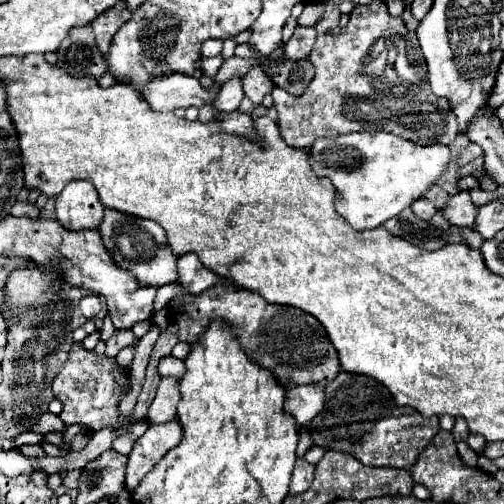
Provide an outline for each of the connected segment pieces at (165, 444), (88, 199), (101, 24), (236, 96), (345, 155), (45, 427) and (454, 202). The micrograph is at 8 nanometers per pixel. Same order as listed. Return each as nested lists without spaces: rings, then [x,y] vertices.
[[[177,420],[167,424],[151,424],[147,432],[137,440],[129,454],[127,474],[125,474],[125,488],[133,492],[141,478],[173,448],[181,442],[181,426]]]
[[[69,182],[55,198],[57,222],[67,230],[97,230],[103,222],[103,210],[91,182]]]
[[[117,2],[113,8],[109,8],[105,14],[97,16],[93,20],[93,30],[95,30],[95,36],[97,36],[97,46],[101,50],[101,54],[105,56],[107,50],[109,50],[109,44],[111,44],[111,38],[115,36],[115,32],[131,18],[131,12],[125,8],[123,2]]]
[[[231,78],[223,84],[217,100],[215,100],[215,106],[219,110],[225,110],[225,112],[233,112],[239,108],[241,100],[243,100],[243,86],[241,86],[241,78]]]
[[[383,130],[319,138],[313,142],[313,148],[309,148],[309,154],[313,172],[321,178],[329,178],[337,190],[335,210],[355,230],[373,230],[403,212],[419,200],[431,184],[435,184],[451,162],[451,152],[447,146],[417,146]]]
[[[43,414],[39,418],[39,422],[33,426],[33,432],[41,432],[41,434],[49,434],[49,432],[65,432],[65,422],[61,422],[59,416],[55,414]]]
[[[457,192],[455,196],[451,196],[441,212],[445,214],[445,218],[449,218],[449,222],[453,222],[453,226],[473,226],[475,222],[475,206],[469,198],[469,192]]]

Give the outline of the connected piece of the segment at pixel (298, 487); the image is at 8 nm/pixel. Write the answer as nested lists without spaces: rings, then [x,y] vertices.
[[[299,458],[295,462],[295,470],[293,470],[293,478],[291,478],[291,494],[303,494],[311,482],[313,482],[313,472],[315,466],[311,466],[305,458]]]

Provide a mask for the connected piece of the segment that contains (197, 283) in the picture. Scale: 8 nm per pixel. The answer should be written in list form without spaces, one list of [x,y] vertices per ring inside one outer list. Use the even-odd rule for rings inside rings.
[[[185,254],[179,258],[179,284],[187,292],[199,294],[199,292],[219,284],[221,280],[223,278],[213,274],[213,270],[207,270],[195,254]]]

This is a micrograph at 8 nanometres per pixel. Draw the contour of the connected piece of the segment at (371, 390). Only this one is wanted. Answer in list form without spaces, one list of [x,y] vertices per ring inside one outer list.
[[[339,372],[325,388],[325,406],[309,424],[311,446],[347,452],[365,466],[411,470],[421,450],[439,432],[439,418],[423,418],[413,408],[401,408],[393,402],[391,392],[377,380],[361,374]]]

